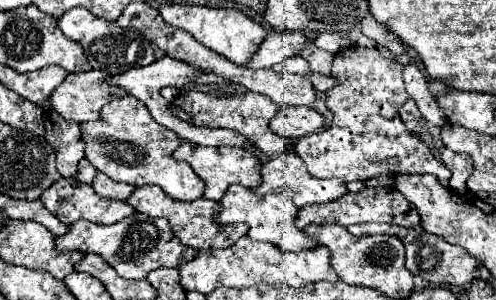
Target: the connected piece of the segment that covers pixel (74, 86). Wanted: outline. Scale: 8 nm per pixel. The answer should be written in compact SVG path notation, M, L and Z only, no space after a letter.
M90 70L82 74L68 74L58 90L50 96L50 106L66 120L92 122L100 118L100 108L112 98L126 96L128 92L106 84L110 74L104 70Z

